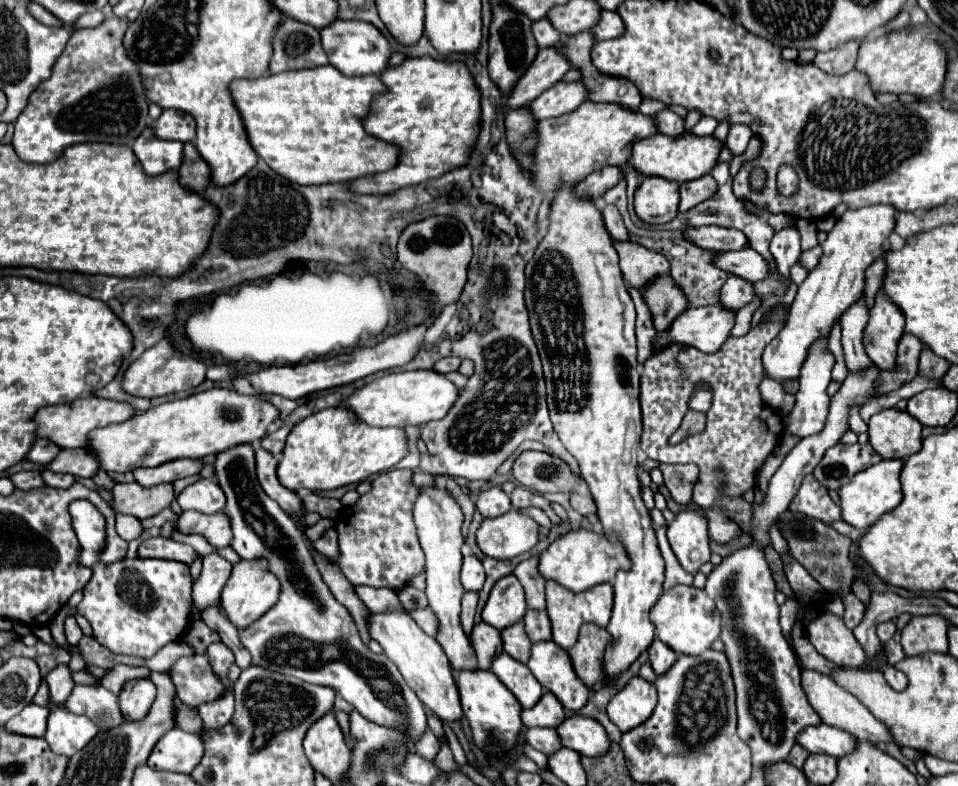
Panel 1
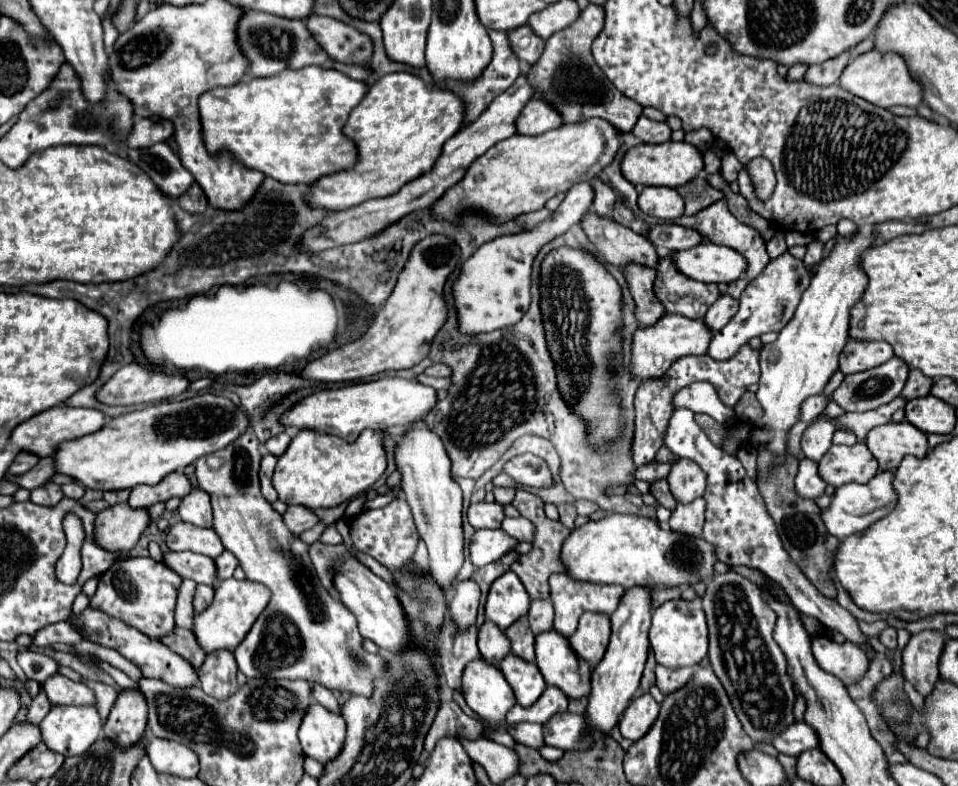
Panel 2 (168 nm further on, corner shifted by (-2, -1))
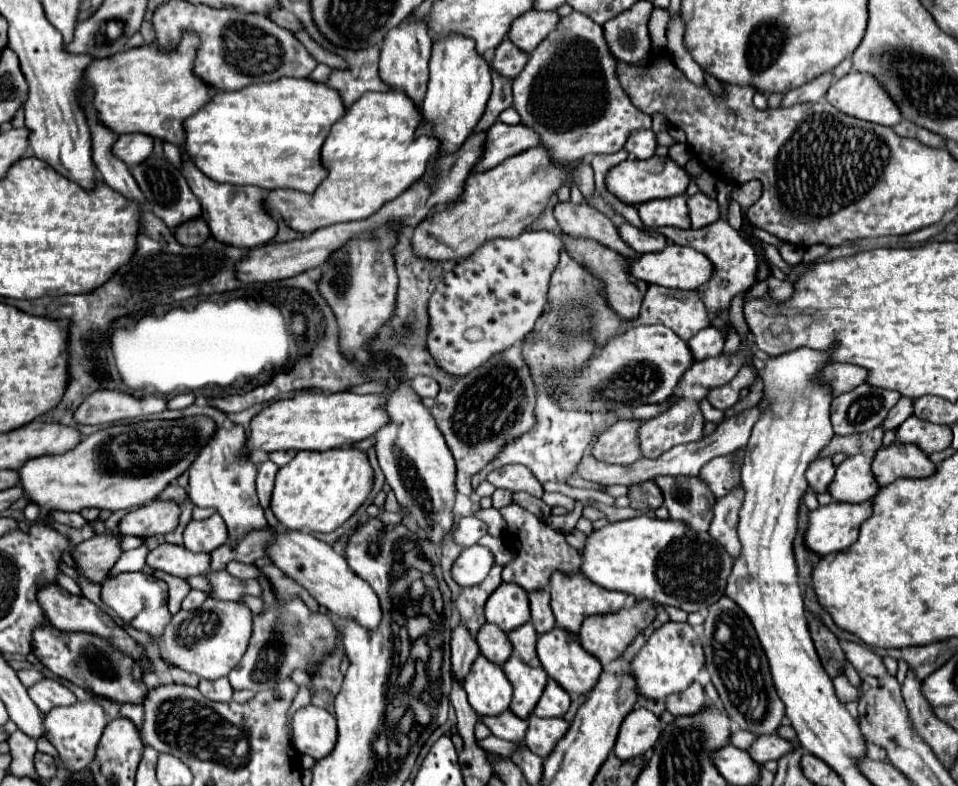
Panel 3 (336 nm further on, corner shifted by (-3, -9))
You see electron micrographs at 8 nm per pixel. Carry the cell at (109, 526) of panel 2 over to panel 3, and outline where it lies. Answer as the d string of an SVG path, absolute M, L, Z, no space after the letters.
M114 533L114 535L94 535L92 539L80 543L72 553L78 573L90 579L92 583L102 583L108 577L108 571L122 555L118 541L120 537L118 533Z

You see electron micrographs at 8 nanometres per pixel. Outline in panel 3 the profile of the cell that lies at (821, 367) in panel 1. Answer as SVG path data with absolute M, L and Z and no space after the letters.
M820 457L816 459L810 469L806 471L806 479L808 479L808 487L814 491L814 493L826 493L828 491L828 485L830 481L834 479L834 465L832 465L832 459L830 457Z

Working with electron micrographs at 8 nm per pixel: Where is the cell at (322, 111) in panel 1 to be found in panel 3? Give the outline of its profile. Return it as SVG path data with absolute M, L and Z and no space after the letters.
M282 77L270 83L254 83L240 91L216 91L210 101L184 121L184 153L212 181L232 185L256 185L260 189L294 189L314 193L326 169L320 161L320 149L330 133L330 127L344 115L344 105L338 91L310 79Z

